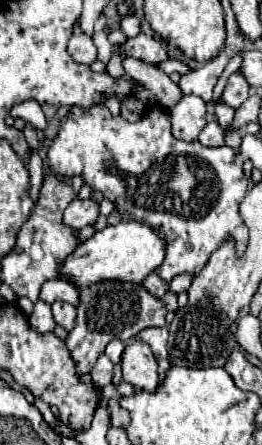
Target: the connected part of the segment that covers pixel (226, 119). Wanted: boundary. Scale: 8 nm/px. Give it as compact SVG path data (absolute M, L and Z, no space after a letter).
M219 99L219 101L215 103L215 117L217 117L217 121L221 123L221 127L229 127L229 125L233 123L233 113L235 113L235 109L233 109L233 107L227 107L227 105L223 103L223 99Z

